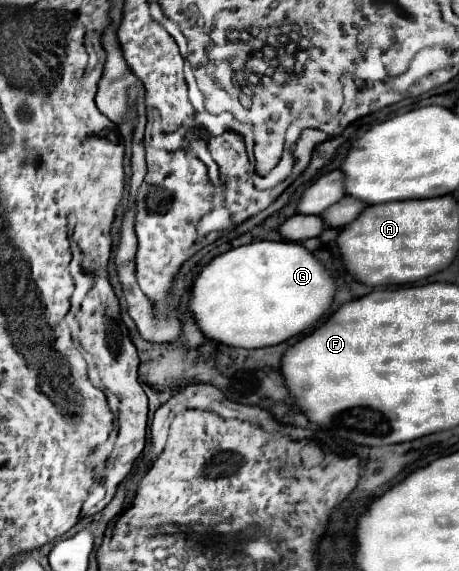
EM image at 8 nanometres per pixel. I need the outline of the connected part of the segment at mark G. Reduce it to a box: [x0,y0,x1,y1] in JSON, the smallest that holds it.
[189,241,335,349]

